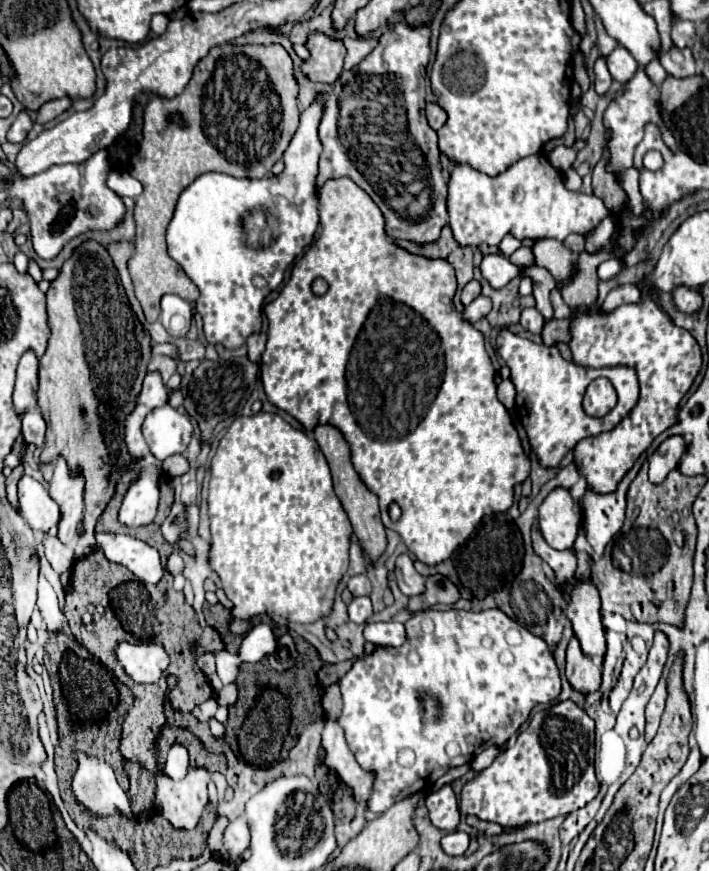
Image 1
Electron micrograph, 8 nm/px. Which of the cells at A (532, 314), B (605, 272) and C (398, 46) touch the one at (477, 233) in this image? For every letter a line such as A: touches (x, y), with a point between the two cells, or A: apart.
A: apart
B: apart
C: touches (446, 203)

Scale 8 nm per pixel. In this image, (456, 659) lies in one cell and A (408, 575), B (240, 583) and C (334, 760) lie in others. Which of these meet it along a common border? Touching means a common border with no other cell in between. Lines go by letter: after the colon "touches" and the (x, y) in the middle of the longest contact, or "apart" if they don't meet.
A: apart
B: apart
C: touches (357, 761)

